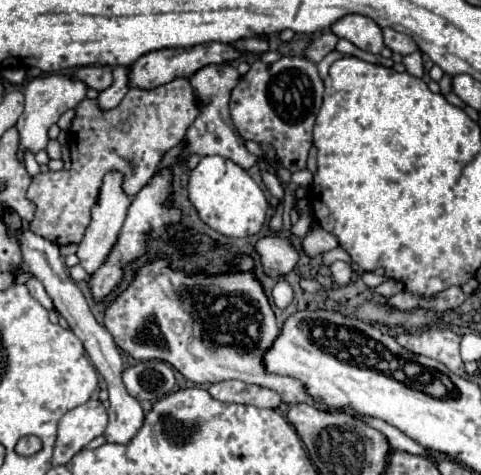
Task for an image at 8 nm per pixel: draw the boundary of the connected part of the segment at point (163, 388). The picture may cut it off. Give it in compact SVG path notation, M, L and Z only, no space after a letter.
M147 360L127 368L123 372L123 384L133 398L161 400L173 392L175 376L167 362Z

